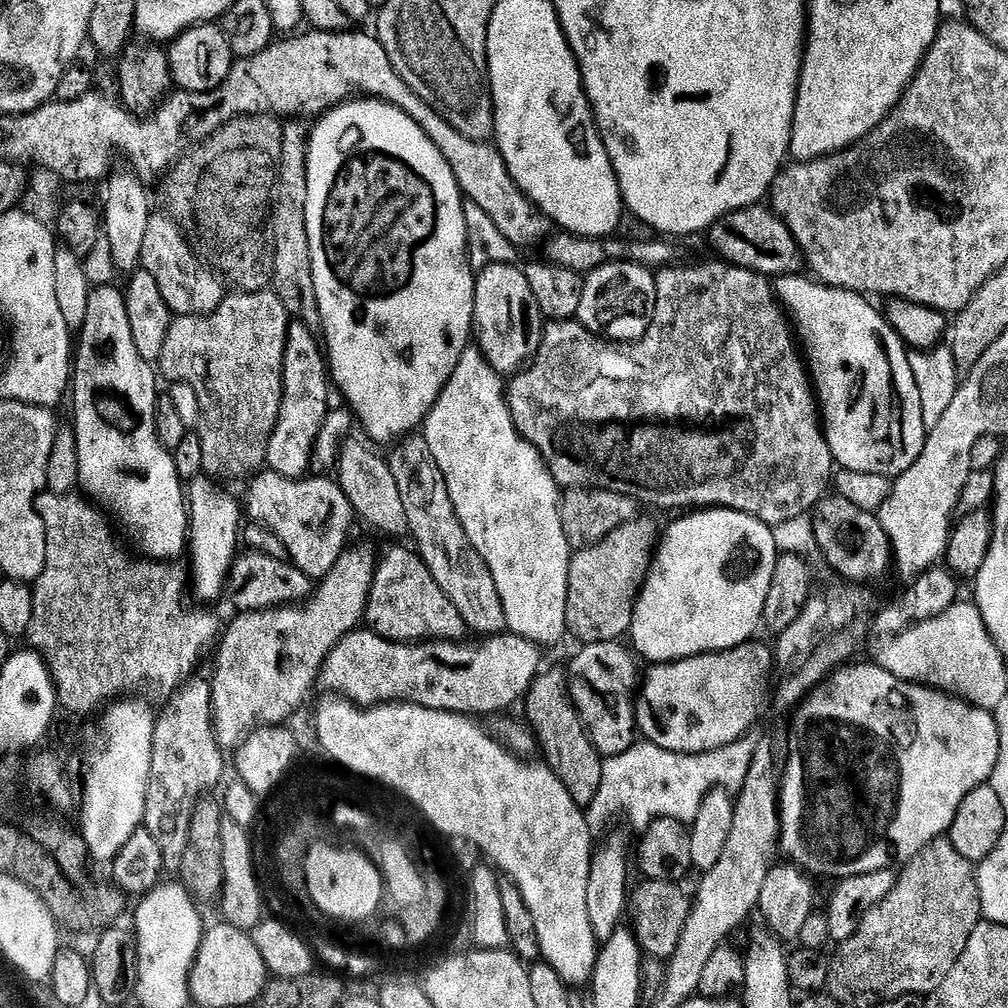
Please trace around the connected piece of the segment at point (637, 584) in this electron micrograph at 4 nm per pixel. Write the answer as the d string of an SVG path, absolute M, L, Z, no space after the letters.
M640 514L635 520L618 526L618 530L606 534L606 538L602 538L602 542L589 544L573 551L572 561L568 567L566 622L568 623L568 632L576 635L580 639L581 645L620 640L631 633L636 599L640 597L648 571L652 569L652 558L656 554L657 543L658 528L656 532L655 522L650 517Z

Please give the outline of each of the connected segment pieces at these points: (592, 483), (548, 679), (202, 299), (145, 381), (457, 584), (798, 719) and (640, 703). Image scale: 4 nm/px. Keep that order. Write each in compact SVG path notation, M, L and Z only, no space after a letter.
M712 258L709 264L684 264L681 268L677 266L669 266L661 268L655 273L656 278L656 305L654 306L654 314L650 326L646 330L646 334L642 339L635 342L616 343L605 340L603 336L596 336L590 330L586 330L580 325L579 320L553 320L545 323L544 337L540 343L540 348L536 355L532 357L530 363L521 368L507 381L506 399L508 409L512 415L514 426L520 432L523 440L528 440L540 452L541 458L548 464L548 468L552 471L552 477L556 483L565 489L570 488L605 488L606 490L614 490L618 494L626 494L632 496L641 505L653 504L656 508L684 508L680 510L704 510L709 506L714 508L732 508L736 512L744 512L747 516L758 518L766 525L775 526L782 522L790 522L790 518L798 518L799 516L809 515L816 507L816 504L823 499L829 491L830 485L834 480L834 461L832 459L832 451L828 445L828 439L824 437L824 429L822 427L822 417L818 411L818 401L813 385L810 383L810 373L806 367L805 361L802 359L801 349L798 347L797 337L794 335L793 329L790 327L789 317L786 315L785 309L776 298L774 284L771 279L757 272L751 272L745 268L739 268L733 264L726 264L719 258Z
M563 667L548 668L536 673L522 701L523 719L536 735L539 751L544 751L543 763L556 775L558 782L570 790L570 798L576 805L587 810L602 786L602 766L605 757L594 746L584 729L582 718L577 714L574 702L568 693L568 673Z
M153 214L150 218L142 241L140 268L154 277L158 291L173 317L208 316L222 306L226 295L224 281L197 256L183 230L167 214Z
M111 283L102 284L93 287L90 294L90 303L86 305L86 322L78 329L78 343L74 348L74 375L70 381L70 401L72 408L76 411L76 424L74 431L76 441L78 442L78 474L80 475L79 487L83 495L89 501L95 502L117 525L128 531L128 536L134 543L140 547L139 555L150 560L163 560L165 562L175 561L176 556L185 555L186 549L190 544L190 521L188 518L188 501L186 499L186 488L182 483L178 470L174 466L174 458L171 451L162 446L162 442L156 433L156 402L158 391L156 392L156 380L158 381L158 372L153 365L147 364L138 354L134 346L134 334L130 334L130 314L126 314L126 302L124 301L123 291Z
M409 434L391 445L386 459L394 482L398 482L398 494L402 494L402 506L406 506L408 536L424 565L434 574L434 582L442 586L442 594L454 602L458 614L468 623L469 629L481 637L494 636L507 629L506 614L502 610L502 600L498 598L498 586L494 574L486 562L470 546L462 524L450 502L450 492L446 490L446 478L430 454L423 434Z
M879 663L852 664L841 666L825 679L819 688L812 689L806 699L795 709L796 717L792 720L792 729L788 732L788 757L782 760L782 775L778 780L780 790L780 834L779 851L784 851L789 861L813 877L857 876L870 874L883 868L895 869L903 866L916 857L926 845L941 839L951 829L958 806L978 786L989 783L992 771L998 762L998 746L1000 731L996 725L996 717L989 709L973 708L965 700L957 700L937 688L925 688L922 684L908 684L905 680L894 678Z
M756 643L649 667L634 696L639 735L649 744L683 756L725 748L749 735L768 708L768 695L774 692L773 649Z

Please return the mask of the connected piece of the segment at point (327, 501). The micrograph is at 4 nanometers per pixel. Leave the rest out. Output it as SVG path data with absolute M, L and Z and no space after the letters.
M261 470L251 477L252 485L248 488L248 497L243 497L242 508L251 523L260 524L266 530L278 534L278 538L282 538L282 543L286 545L288 560L295 564L298 570L311 576L313 581L319 582L328 575L334 562L338 562L344 549L349 547L348 535L352 532L354 513L352 503L335 479L327 480L324 476L314 476L295 480L271 470Z

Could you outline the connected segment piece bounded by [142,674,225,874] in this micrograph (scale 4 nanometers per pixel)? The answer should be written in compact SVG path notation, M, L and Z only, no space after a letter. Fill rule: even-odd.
M193 675L175 689L164 709L159 709L152 743L150 782L147 784L146 810L143 827L154 834L158 850L162 850L165 869L179 873L180 855L190 834L192 804L204 790L214 789L224 772L225 753L216 741L212 725L212 681ZM224 755L224 756L223 756Z

